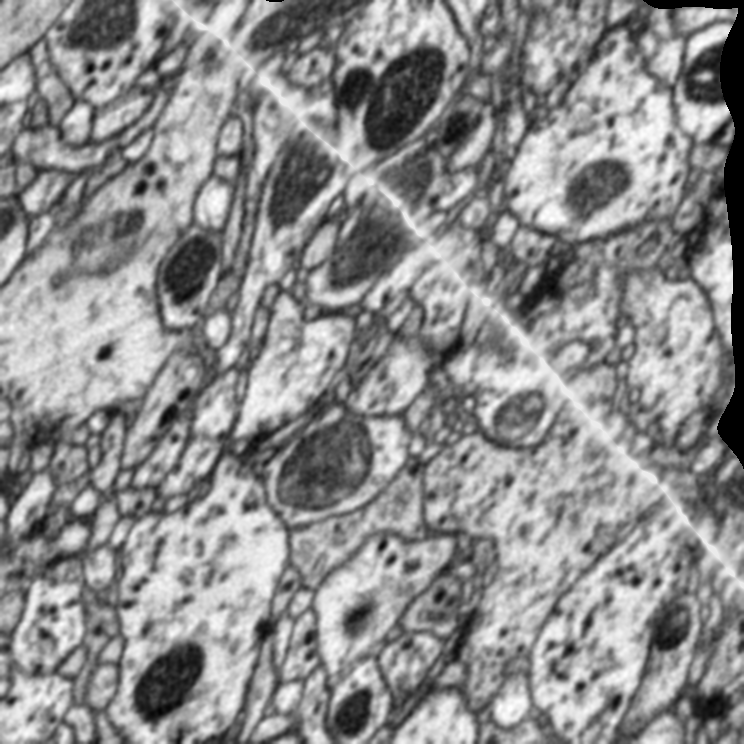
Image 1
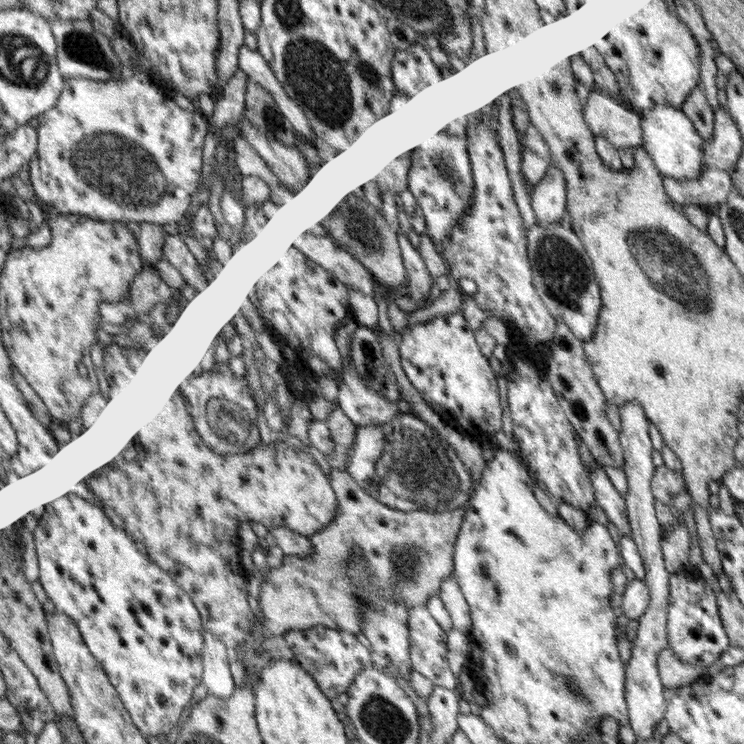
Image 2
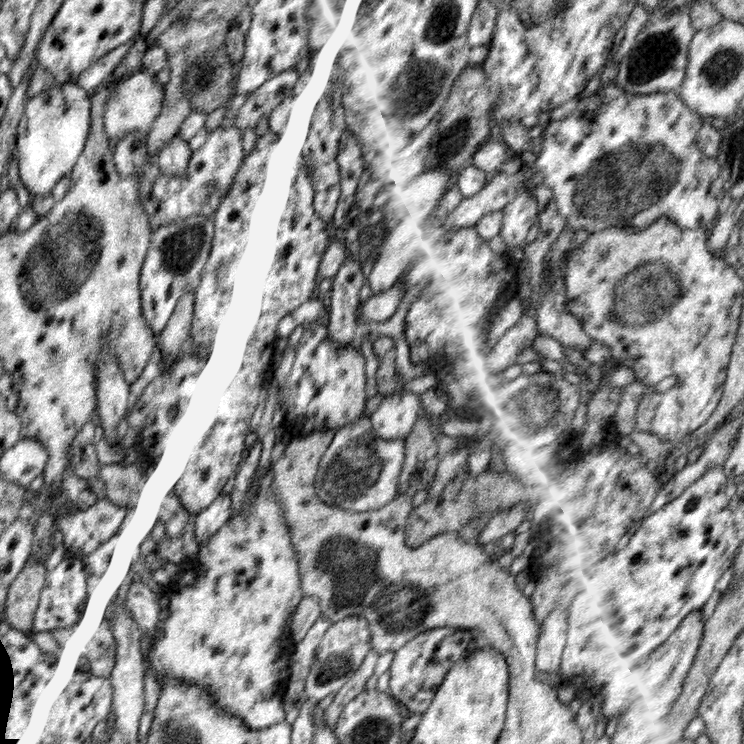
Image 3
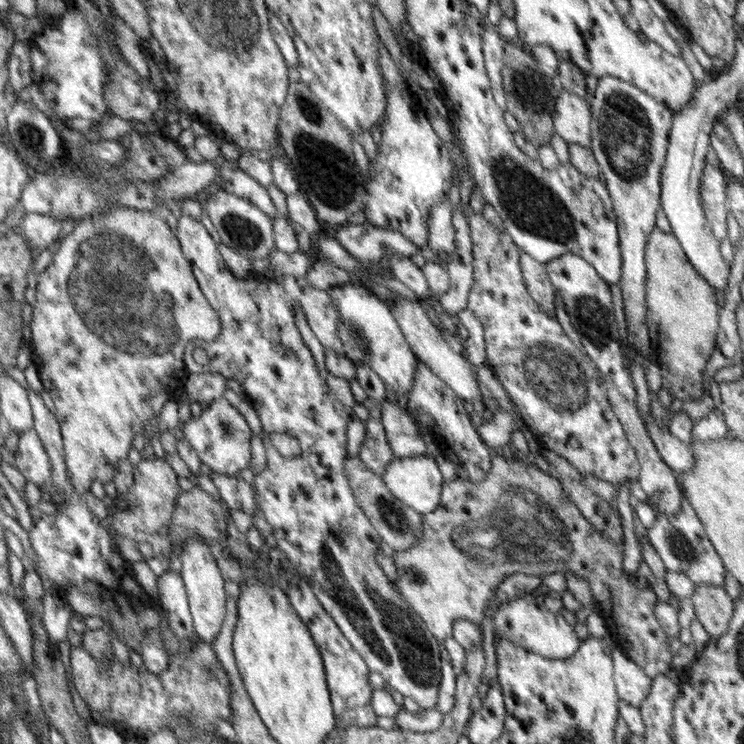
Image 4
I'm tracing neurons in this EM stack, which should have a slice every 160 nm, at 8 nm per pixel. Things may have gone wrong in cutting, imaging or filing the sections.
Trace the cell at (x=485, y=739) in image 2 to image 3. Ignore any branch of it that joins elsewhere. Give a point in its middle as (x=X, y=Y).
(x=191, y=743)

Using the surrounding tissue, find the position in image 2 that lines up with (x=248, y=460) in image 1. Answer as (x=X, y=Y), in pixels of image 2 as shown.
(x=493, y=460)

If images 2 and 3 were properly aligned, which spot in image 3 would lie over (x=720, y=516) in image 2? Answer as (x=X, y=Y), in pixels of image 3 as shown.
(x=34, y=502)

